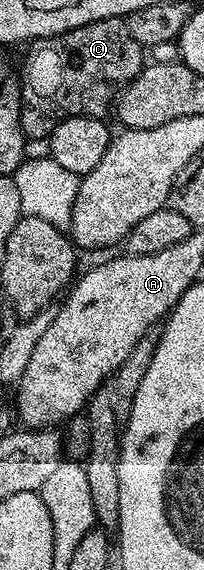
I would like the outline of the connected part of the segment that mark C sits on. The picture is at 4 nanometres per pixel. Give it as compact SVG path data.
M121 16L93 20L79 28L61 32L58 36L44 36L33 41L26 52L26 61L22 64L22 109L20 122L22 134L26 140L49 137L56 126L69 116L105 117L111 111L119 93L126 88L144 67L142 45L128 34L128 26Z

